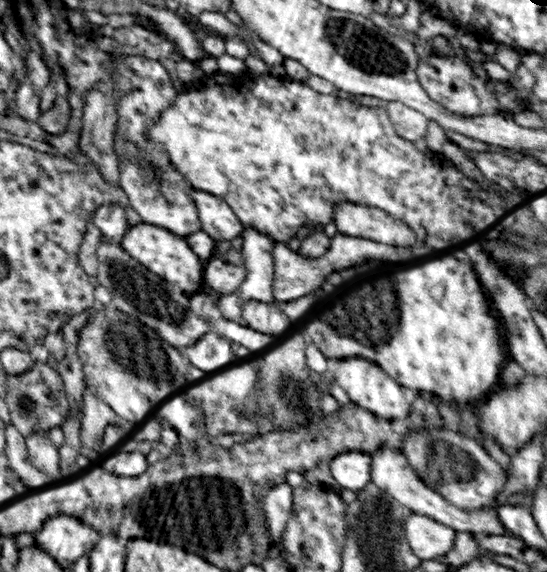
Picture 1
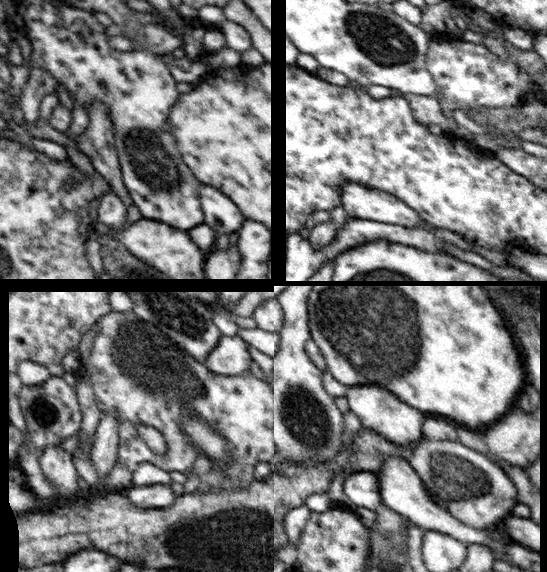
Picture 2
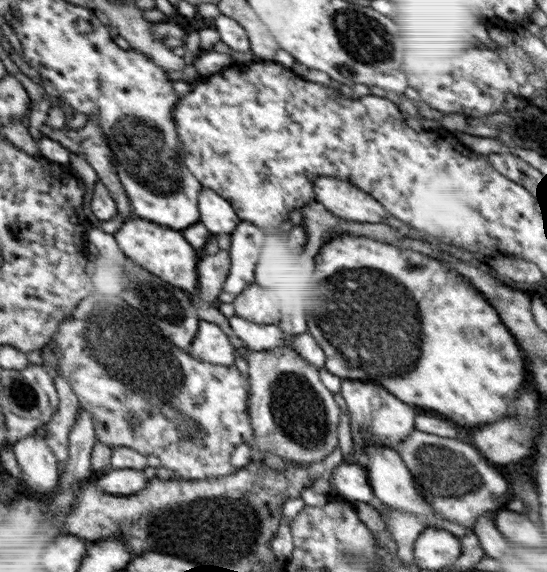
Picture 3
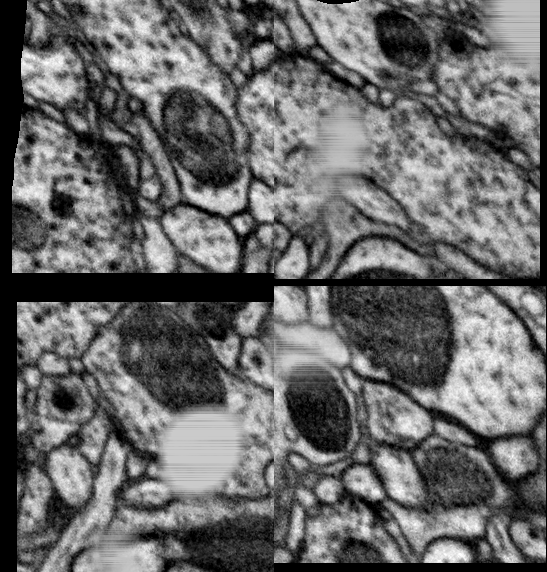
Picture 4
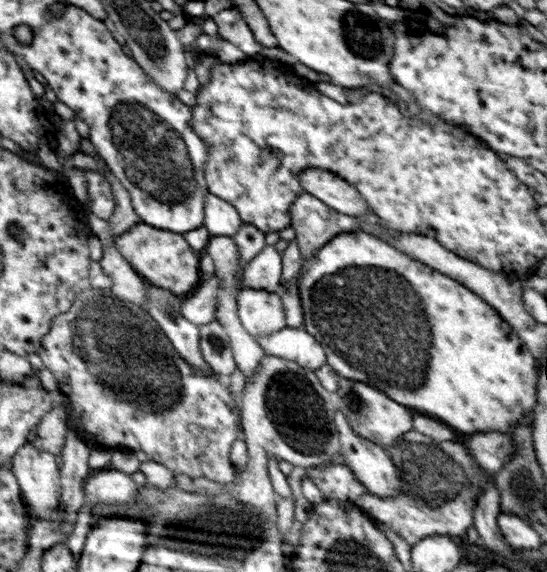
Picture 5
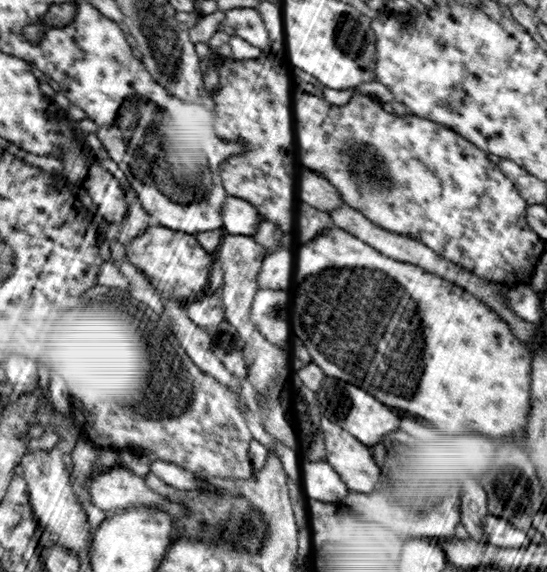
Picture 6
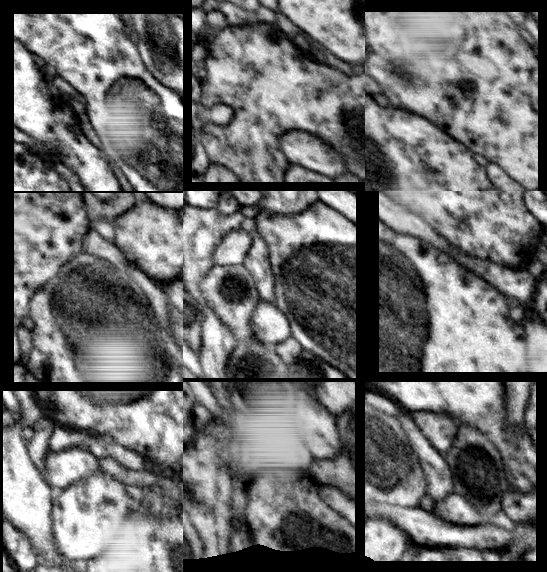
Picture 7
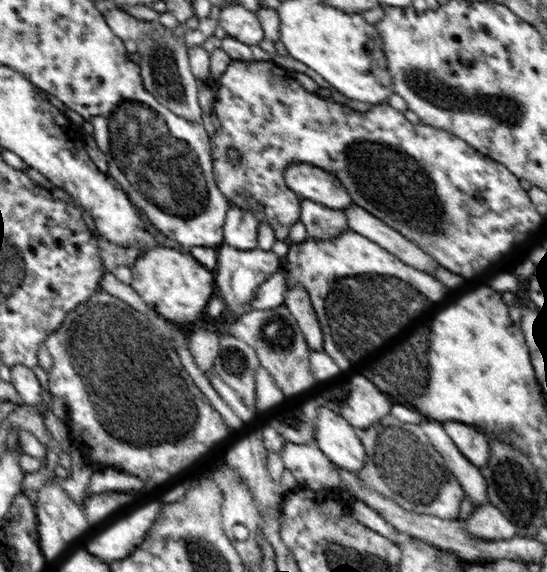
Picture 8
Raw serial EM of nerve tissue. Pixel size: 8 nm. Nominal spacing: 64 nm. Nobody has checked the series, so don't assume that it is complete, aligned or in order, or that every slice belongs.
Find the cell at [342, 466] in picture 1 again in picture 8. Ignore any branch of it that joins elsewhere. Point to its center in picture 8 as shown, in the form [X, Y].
[309, 465]

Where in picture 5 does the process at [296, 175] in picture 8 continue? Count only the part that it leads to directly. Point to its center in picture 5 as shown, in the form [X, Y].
[345, 199]

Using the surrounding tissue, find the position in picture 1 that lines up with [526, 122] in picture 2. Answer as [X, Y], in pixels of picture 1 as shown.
[513, 135]

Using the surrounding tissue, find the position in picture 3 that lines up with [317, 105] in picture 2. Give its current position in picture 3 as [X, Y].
[297, 103]

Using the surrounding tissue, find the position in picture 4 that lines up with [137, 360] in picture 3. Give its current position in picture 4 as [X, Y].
[179, 371]

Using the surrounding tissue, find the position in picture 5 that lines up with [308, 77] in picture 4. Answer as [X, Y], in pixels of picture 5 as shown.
[271, 79]

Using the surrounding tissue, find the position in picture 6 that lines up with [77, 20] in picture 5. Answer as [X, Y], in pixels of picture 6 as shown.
[86, 19]

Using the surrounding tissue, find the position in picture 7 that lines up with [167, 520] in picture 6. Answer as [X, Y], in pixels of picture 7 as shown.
[117, 500]

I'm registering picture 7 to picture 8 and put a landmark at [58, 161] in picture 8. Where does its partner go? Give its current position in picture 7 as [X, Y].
[52, 133]

